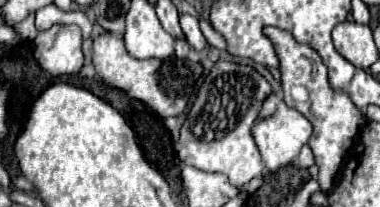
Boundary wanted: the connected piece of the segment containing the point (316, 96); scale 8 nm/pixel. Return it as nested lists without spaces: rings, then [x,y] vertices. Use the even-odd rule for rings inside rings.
[[[264,27],[264,35],[272,39],[272,45],[276,47],[276,55],[280,59],[280,83],[282,83],[286,105],[300,111],[314,127],[312,139],[308,141],[308,145],[316,157],[316,165],[320,167],[320,173],[318,173],[320,189],[326,191],[334,185],[336,175],[340,173],[352,145],[360,137],[360,131],[364,127],[362,113],[360,109],[356,109],[356,105],[350,101],[346,93],[332,89],[332,85],[328,83],[328,71],[320,55],[312,47],[308,47],[306,43],[296,43],[290,31],[280,31],[278,27]],[[292,87],[304,87],[308,91],[308,97],[304,101],[292,99]]]

